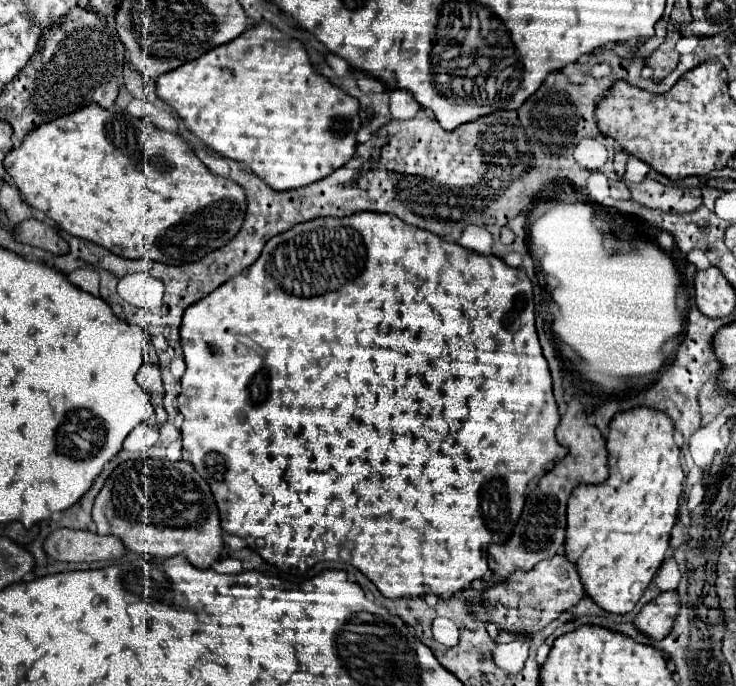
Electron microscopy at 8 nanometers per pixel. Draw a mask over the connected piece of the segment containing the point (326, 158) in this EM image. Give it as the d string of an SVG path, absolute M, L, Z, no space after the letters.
M268 23L262 25L254 25L250 29L244 31L244 35L240 35L238 39L234 39L234 43L226 43L222 47L216 47L214 51L208 51L206 55L202 55L202 59L194 59L190 63L184 63L182 67L160 75L156 79L156 95L166 101L170 107L174 107L180 115L180 119L184 121L186 129L192 131L200 141L204 141L212 151L216 151L222 157L234 159L234 161L242 161L246 163L246 169L254 175L258 175L270 189L274 191L290 191L290 189L300 189L306 187L314 181L320 181L324 177L328 177L330 173L334 173L336 169L340 169L342 165L346 165L354 151L356 151L356 133L360 129L360 117L358 117L358 101L354 97L346 97L338 87L334 87L332 83L328 83L324 77L314 73L314 67L308 61L306 49L302 47L302 43L286 39L278 29L274 29Z

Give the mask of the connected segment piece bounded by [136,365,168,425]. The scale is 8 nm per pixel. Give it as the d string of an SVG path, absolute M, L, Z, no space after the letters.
M142 365L138 375L136 375L136 381L138 385L148 393L152 405L154 405L154 419L158 425L164 425L166 423L166 411L164 411L164 405L162 405L162 399L164 399L164 385L162 385L162 379L160 379L160 367L158 365Z

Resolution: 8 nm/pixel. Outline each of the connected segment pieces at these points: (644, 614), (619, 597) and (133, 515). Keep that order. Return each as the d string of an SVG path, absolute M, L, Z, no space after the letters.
M676 591L660 593L654 601L642 607L642 611L634 619L634 627L640 633L644 633L648 639L660 641L670 633L678 609L680 609L680 603L678 603Z
M648 407L618 413L612 419L606 451L608 479L600 485L578 485L568 499L564 555L576 565L586 595L604 611L624 615L634 609L664 561L684 471L670 417Z
M132 459L120 463L104 487L94 499L92 519L96 523L98 535L116 535L126 549L136 553L146 553L154 557L176 557L186 555L190 563L198 569L208 569L222 551L222 527L218 519L218 507L214 503L212 491L208 483L194 471L194 467L186 461L178 463L154 463L150 459Z

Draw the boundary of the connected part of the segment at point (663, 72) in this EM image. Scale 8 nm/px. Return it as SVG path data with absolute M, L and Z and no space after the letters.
M664 41L660 45L660 49L656 49L654 55L646 61L646 65L654 69L654 81L660 83L664 77L668 77L676 69L678 59L680 59L680 55L674 49L674 43L672 41Z

